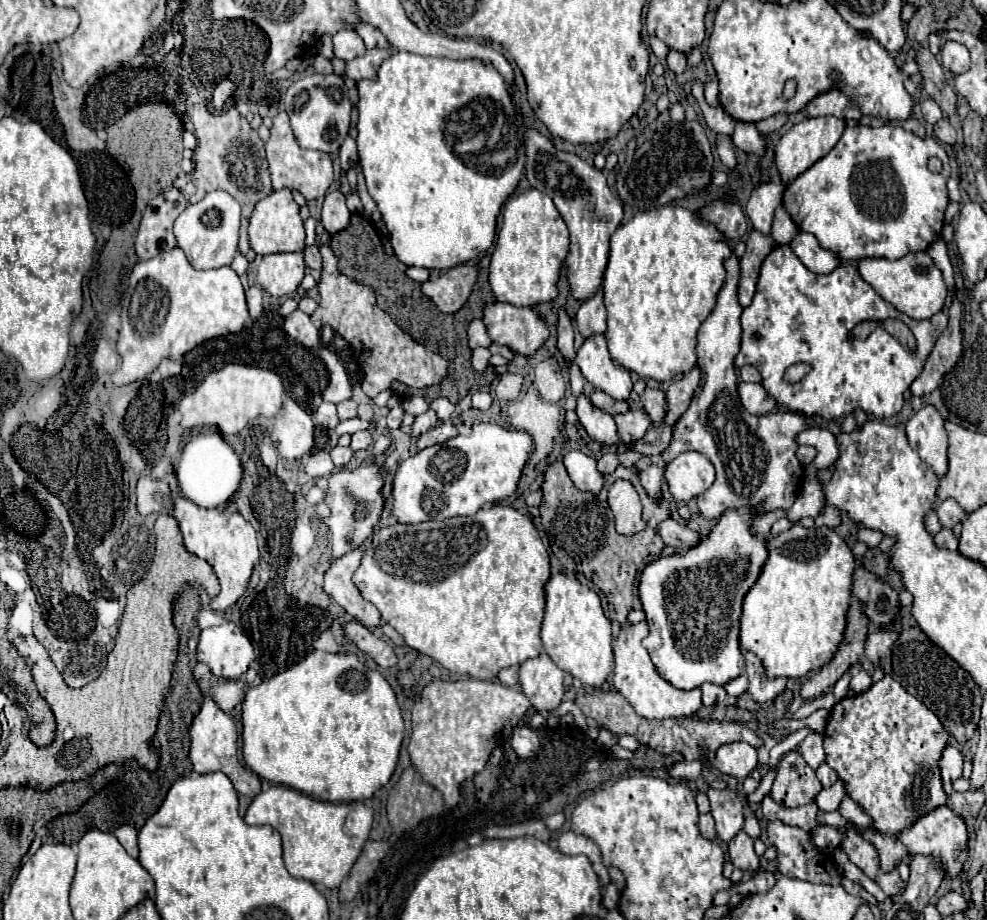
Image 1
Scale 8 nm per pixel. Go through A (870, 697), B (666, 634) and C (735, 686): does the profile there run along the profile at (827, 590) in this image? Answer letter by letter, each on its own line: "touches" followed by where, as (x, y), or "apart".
A: apart
B: touches (750, 589)
C: apart

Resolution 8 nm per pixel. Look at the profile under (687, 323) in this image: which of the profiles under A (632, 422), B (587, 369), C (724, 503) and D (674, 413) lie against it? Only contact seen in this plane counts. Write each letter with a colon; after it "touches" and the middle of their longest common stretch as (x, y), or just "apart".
A: apart
B: touches (615, 359)
C: touches (712, 309)
D: touches (684, 373)

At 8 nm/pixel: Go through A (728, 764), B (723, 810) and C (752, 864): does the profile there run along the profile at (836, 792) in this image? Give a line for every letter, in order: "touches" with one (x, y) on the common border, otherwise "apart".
A: apart
B: apart
C: apart

